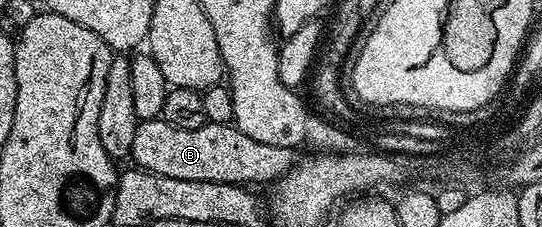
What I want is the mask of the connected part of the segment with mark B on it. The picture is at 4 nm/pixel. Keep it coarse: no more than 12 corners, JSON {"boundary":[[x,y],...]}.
{"boundary":[[137,122],[130,159],[178,181],[271,185],[290,147],[232,123]]}

